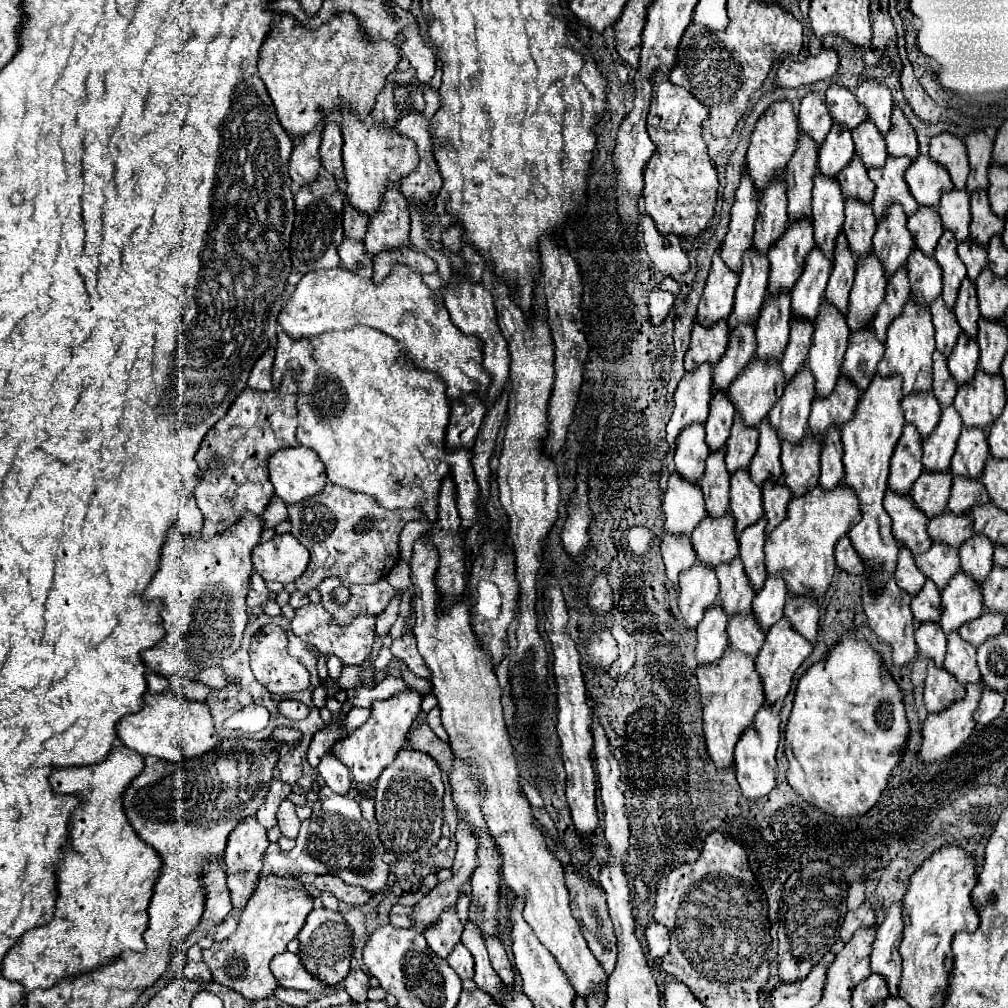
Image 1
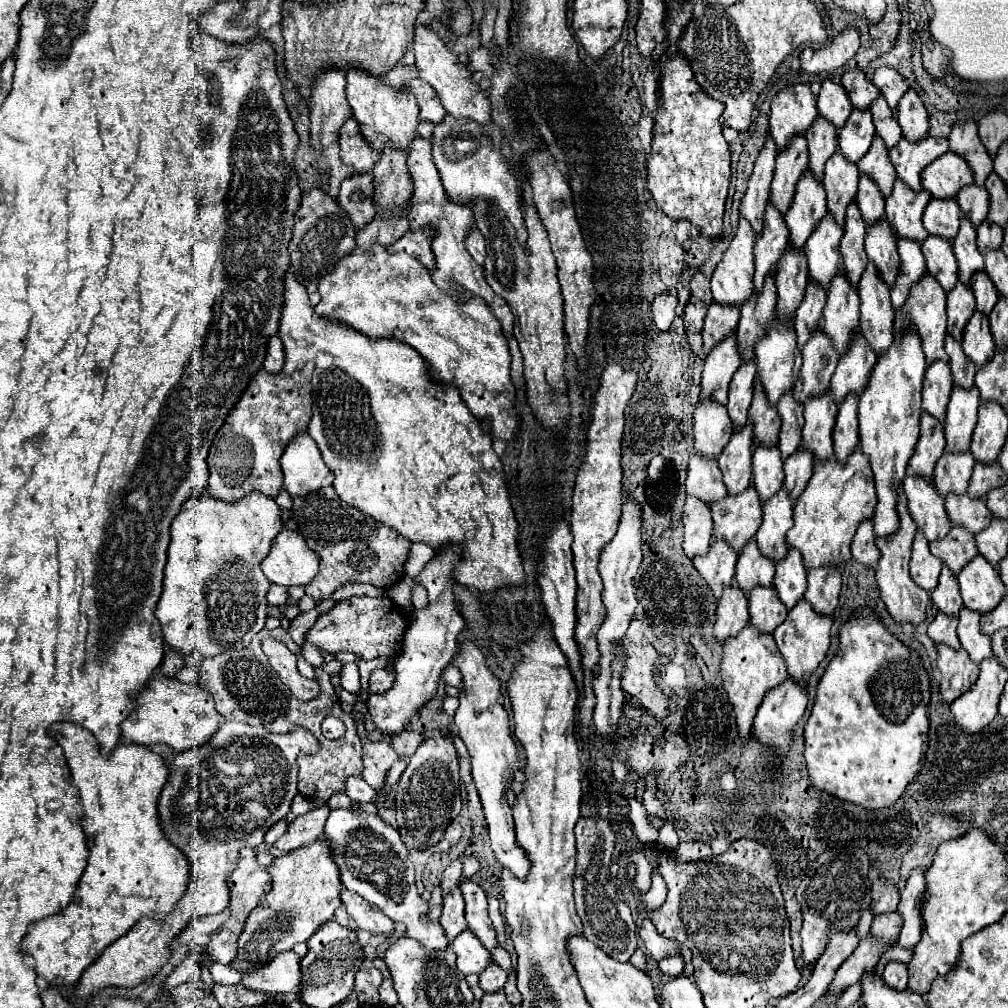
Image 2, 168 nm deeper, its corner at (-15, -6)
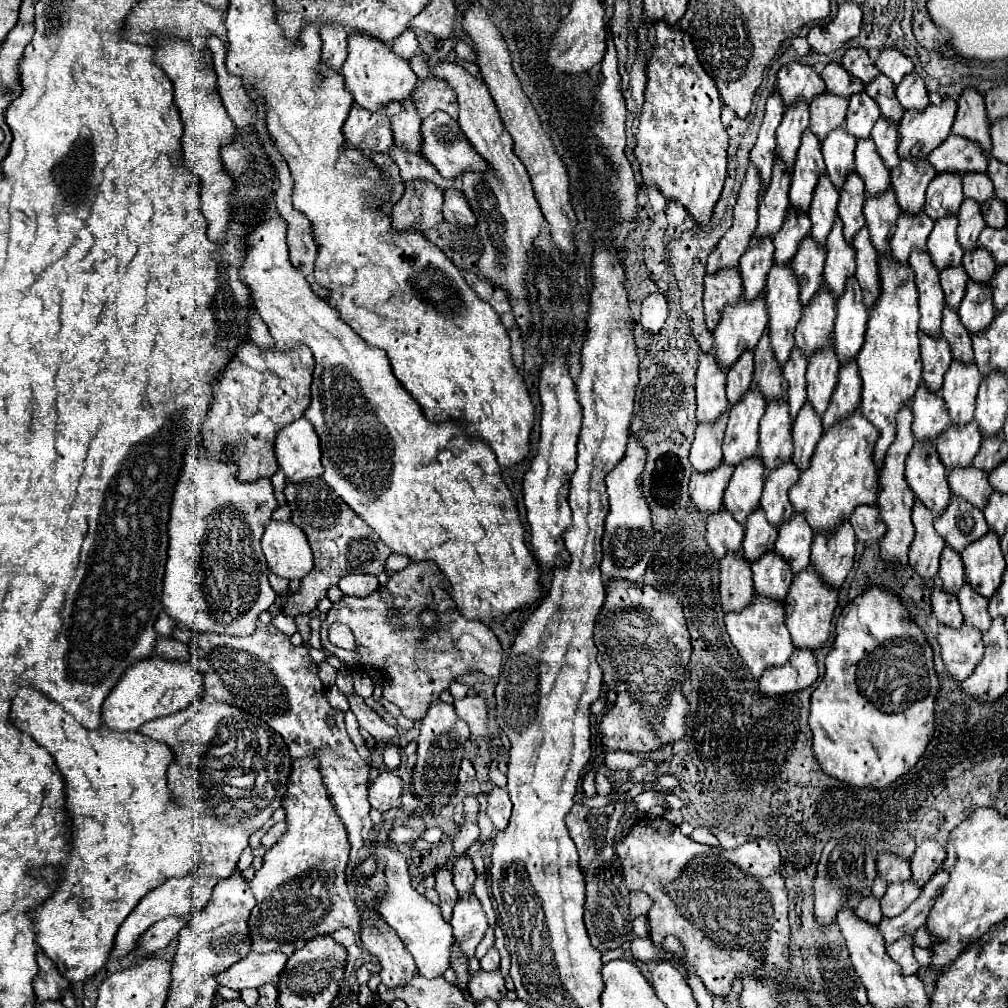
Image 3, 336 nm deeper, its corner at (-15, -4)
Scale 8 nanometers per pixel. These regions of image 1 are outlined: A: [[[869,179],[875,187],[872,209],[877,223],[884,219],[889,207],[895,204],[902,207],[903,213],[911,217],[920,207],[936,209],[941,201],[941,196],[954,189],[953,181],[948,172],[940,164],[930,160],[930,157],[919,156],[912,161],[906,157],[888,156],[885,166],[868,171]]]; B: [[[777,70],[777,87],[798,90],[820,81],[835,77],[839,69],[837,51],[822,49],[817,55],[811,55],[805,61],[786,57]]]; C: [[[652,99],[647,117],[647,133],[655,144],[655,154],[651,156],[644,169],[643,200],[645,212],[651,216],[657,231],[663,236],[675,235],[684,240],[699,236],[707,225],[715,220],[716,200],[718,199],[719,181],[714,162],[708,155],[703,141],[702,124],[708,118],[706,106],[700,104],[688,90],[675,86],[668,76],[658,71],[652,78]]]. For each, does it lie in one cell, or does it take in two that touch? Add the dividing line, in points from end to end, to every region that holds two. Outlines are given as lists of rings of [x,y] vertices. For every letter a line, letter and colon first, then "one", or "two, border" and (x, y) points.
A: two, border (912, 161), (904, 172), (903, 177), (910, 194), (920, 206)
B: one
C: one

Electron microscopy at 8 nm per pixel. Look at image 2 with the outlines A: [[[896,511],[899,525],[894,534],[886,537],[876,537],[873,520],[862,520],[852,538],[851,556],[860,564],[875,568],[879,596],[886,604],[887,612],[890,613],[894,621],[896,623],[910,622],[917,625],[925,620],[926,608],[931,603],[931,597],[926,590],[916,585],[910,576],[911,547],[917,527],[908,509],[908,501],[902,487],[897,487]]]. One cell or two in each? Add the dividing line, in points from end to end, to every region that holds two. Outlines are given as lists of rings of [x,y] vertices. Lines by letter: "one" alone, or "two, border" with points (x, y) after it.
A: two, border (877, 537), (874, 540), (875, 546), (880, 554), (875, 567)

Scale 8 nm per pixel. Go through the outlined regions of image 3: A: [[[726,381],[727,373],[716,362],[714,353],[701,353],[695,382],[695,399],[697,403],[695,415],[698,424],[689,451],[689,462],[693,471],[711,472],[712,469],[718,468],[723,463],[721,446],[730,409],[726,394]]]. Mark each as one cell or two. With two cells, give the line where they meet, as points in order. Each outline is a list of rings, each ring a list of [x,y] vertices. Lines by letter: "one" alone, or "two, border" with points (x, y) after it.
A: two, border (728, 412), (726, 411), (718, 419), (711, 422), (698, 423)

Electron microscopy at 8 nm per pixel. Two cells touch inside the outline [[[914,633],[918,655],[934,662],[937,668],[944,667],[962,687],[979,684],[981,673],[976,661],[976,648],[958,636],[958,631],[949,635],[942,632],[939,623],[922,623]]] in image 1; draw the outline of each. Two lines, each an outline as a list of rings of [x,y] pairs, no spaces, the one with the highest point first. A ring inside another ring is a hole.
[[[922,623],[914,633],[918,655],[934,662],[937,668],[944,667],[944,658],[947,648],[947,635],[942,632],[939,623]]]
[[[958,631],[947,635],[944,669],[953,675],[962,687],[968,687],[968,684],[979,684],[982,681],[976,661],[976,648],[964,642],[958,636]]]

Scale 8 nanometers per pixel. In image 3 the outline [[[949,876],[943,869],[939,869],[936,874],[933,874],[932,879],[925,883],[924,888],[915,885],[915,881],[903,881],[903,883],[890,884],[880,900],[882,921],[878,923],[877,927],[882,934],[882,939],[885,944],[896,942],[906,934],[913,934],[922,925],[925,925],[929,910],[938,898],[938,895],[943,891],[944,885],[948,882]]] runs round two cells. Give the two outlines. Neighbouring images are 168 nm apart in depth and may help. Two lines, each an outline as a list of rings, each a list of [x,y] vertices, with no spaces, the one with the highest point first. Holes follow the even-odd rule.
[[[939,869],[936,874],[933,874],[932,879],[925,883],[924,888],[921,888],[920,896],[903,914],[899,914],[895,918],[883,918],[878,923],[877,927],[885,944],[896,942],[906,934],[913,934],[918,928],[925,925],[929,910],[932,909],[948,879],[948,873]]]
[[[903,881],[903,883],[890,884],[880,900],[883,918],[895,918],[903,914],[913,902],[920,896],[921,889],[915,885],[915,881]]]

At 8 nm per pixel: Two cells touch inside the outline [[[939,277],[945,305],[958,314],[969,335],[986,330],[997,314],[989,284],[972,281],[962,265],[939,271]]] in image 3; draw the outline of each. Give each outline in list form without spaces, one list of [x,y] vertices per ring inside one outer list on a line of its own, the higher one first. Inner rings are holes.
[[[962,265],[939,271],[939,277],[945,297],[945,305],[957,313],[971,278],[968,277]]]
[[[969,280],[957,312],[969,335],[978,334],[992,324],[997,314],[992,297],[992,288],[989,284]]]

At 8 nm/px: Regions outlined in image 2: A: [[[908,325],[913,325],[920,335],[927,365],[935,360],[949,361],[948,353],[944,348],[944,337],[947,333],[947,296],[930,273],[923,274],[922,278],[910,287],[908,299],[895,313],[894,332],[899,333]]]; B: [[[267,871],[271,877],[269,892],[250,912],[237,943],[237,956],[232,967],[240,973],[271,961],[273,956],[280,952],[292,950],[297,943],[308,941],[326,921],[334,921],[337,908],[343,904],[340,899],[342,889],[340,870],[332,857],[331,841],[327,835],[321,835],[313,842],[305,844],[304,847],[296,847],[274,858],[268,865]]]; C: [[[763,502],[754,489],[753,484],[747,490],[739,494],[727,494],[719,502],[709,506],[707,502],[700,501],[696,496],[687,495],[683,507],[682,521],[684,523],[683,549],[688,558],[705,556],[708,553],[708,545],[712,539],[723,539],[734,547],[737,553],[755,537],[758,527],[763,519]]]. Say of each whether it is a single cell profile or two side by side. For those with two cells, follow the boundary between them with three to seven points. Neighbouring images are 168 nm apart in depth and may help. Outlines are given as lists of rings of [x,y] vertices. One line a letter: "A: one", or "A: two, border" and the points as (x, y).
A: one
B: one
C: two, border (710, 506), (713, 522), (712, 535), (714, 537)

